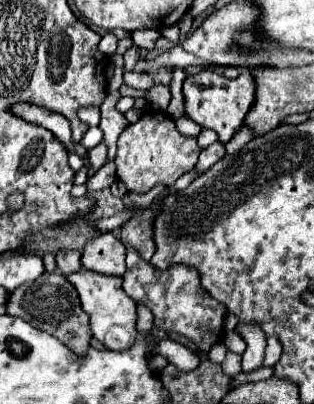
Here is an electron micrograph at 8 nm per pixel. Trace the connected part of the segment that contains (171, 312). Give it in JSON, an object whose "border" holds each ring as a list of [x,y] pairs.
{"border":[[[126,247],[126,273],[124,273],[124,291],[136,303],[146,305],[154,315],[154,325],[164,331],[174,331],[190,339],[200,351],[208,353],[212,345],[224,341],[224,321],[228,315],[226,305],[212,299],[200,283],[198,269],[190,265],[172,265],[164,271],[156,269],[152,263],[140,259],[138,251]]]}

